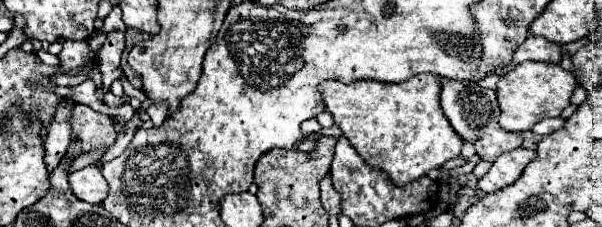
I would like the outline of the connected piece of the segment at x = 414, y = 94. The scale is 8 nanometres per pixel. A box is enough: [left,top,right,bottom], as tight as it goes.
[319,73,463,187]

